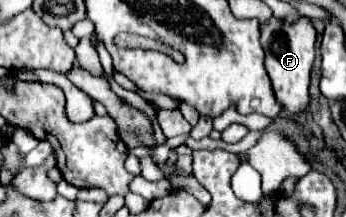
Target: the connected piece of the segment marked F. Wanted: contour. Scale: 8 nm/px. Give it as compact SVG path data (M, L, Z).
M277 17L261 23L261 45L265 49L265 69L271 77L277 101L291 113L299 113L309 103L309 73L315 61L317 31L307 17L299 17L295 23L285 23Z

